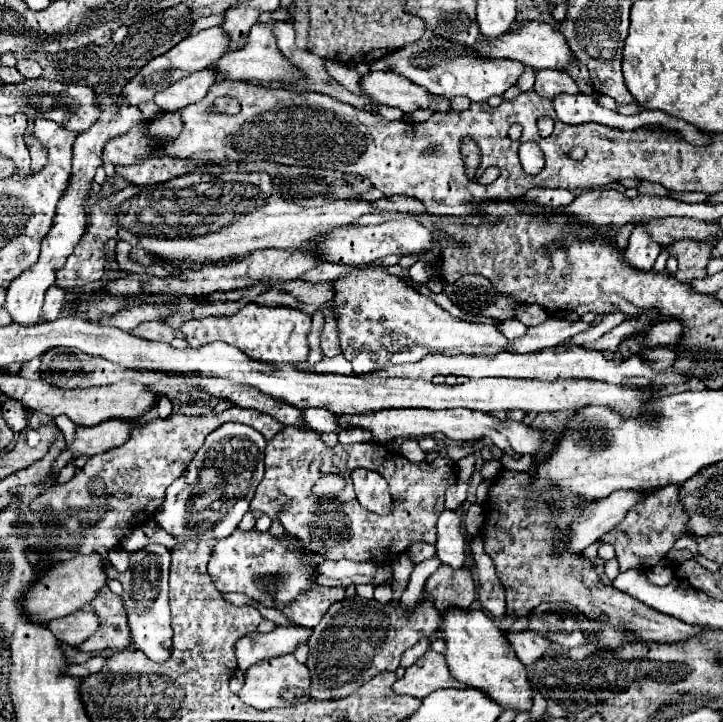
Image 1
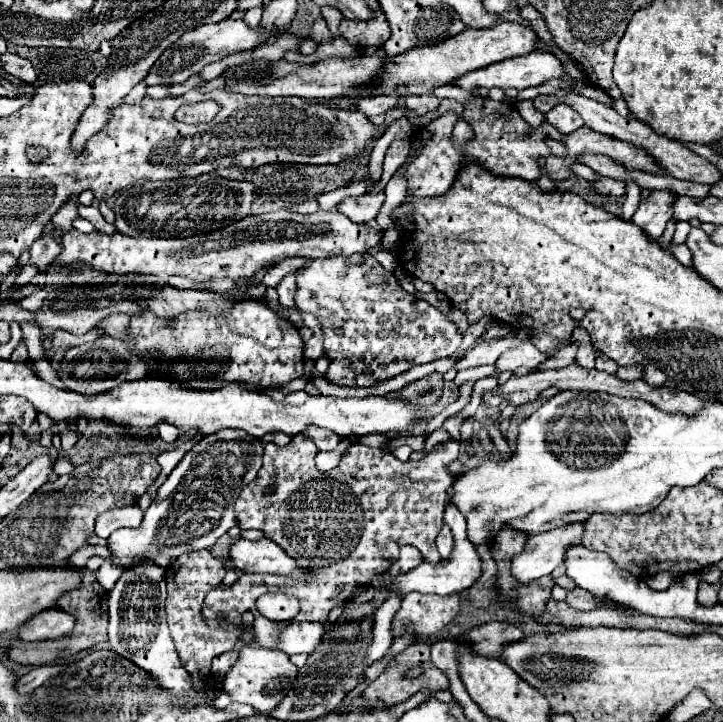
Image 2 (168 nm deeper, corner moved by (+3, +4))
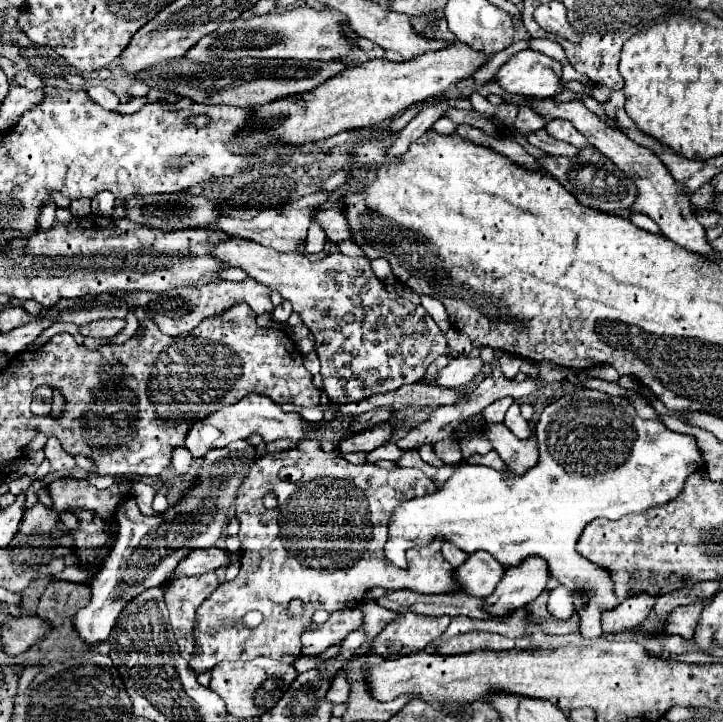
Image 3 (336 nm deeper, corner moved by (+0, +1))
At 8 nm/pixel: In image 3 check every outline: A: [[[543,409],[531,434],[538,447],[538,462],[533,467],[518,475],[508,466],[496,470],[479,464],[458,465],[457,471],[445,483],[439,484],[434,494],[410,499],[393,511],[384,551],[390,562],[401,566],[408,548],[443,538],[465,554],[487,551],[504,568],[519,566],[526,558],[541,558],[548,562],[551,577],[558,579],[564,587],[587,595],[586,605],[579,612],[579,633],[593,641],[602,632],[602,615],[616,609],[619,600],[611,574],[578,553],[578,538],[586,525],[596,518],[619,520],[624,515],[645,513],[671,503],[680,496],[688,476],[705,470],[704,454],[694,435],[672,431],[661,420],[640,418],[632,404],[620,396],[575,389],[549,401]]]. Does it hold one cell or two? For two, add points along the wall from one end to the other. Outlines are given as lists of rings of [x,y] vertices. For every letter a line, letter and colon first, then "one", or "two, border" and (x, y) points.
A: one

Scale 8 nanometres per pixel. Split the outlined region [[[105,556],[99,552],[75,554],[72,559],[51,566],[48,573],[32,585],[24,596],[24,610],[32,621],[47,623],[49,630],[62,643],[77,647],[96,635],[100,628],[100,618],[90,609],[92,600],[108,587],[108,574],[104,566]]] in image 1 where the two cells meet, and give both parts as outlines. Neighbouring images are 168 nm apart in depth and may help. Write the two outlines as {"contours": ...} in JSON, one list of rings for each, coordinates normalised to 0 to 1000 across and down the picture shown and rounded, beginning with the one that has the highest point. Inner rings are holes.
{"contours":[[[[137,765],[104,767],[100,774],[80,778],[71,784],[66,794],[44,810],[33,825],[33,845],[44,860],[66,863],[69,859],[87,856],[118,842],[124,842],[127,831],[149,813],[149,795],[144,784],[145,770]]],[[[118,842],[87,856],[69,859],[65,866],[86,891],[107,896],[133,880],[138,870],[138,856],[124,842]]]]}

